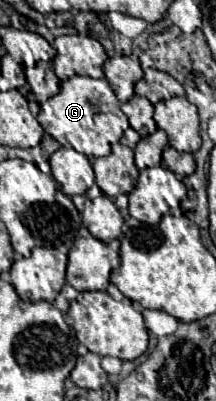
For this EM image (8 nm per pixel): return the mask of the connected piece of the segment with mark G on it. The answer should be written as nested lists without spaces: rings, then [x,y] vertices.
[[[71,76],[59,84],[59,92],[41,104],[37,122],[47,134],[51,134],[61,146],[67,142],[85,156],[107,156],[113,142],[119,142],[129,128],[127,116],[121,112],[121,104],[107,80],[95,80],[91,76]]]

